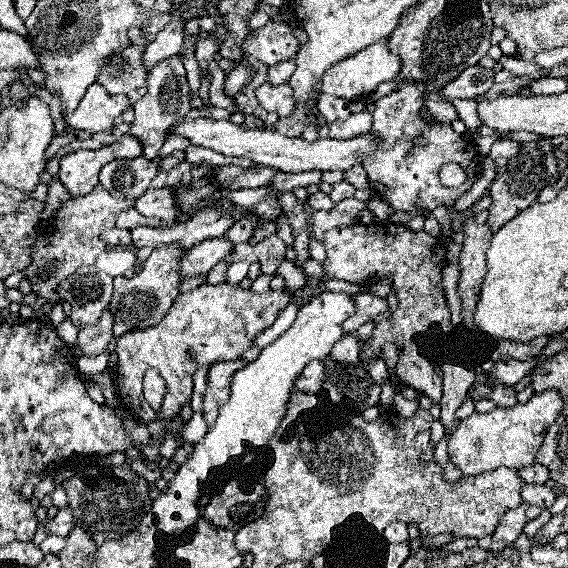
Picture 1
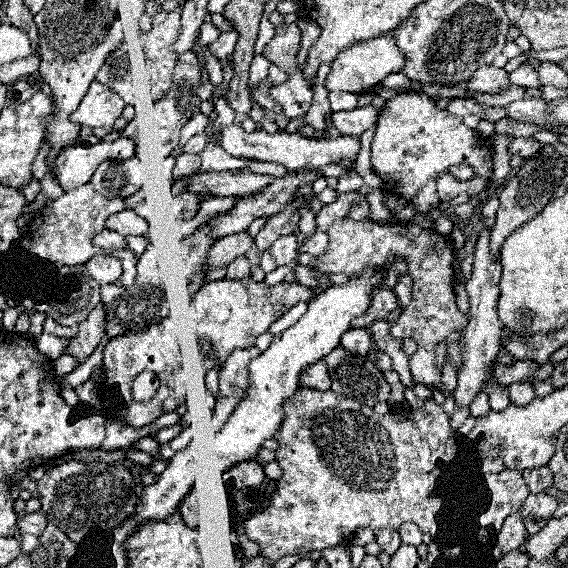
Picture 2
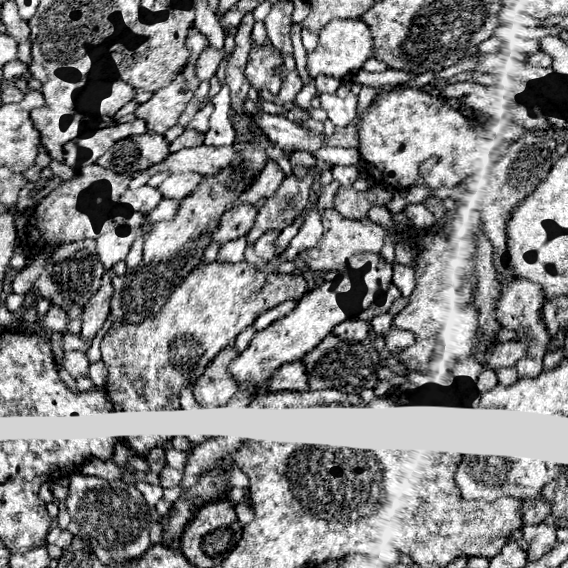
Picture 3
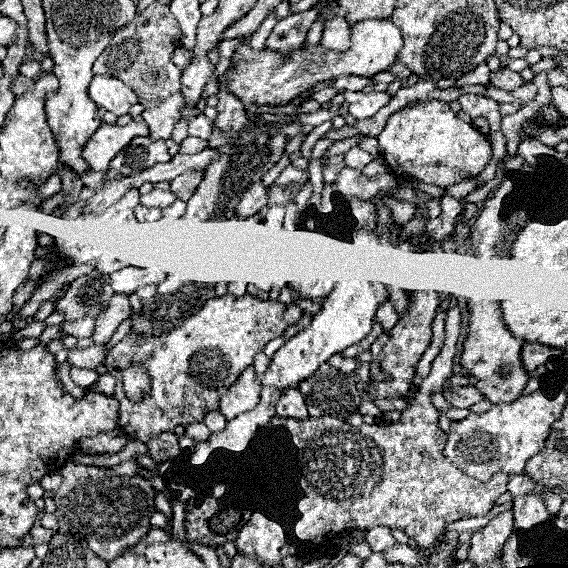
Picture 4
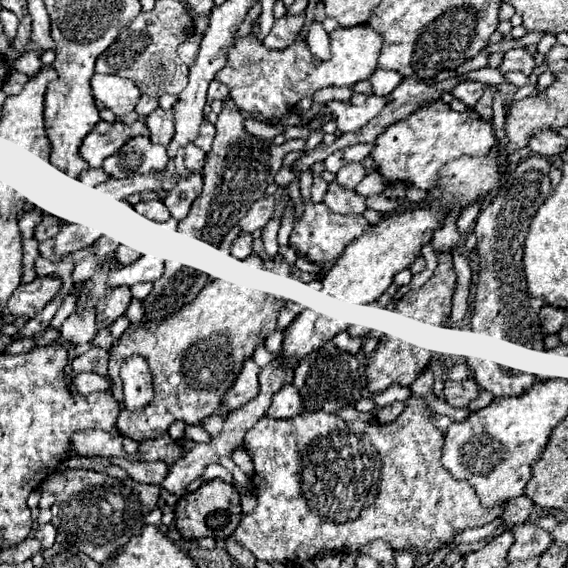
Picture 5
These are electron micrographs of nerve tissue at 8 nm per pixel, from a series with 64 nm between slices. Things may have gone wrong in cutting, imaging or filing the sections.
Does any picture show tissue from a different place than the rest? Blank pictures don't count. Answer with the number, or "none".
none

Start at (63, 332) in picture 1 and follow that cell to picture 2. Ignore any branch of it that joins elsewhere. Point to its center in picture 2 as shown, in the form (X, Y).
(53, 346)

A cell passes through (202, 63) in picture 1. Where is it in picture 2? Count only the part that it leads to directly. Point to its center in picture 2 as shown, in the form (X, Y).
(223, 48)

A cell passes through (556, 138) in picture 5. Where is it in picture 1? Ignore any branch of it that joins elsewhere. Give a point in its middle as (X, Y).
(504, 149)

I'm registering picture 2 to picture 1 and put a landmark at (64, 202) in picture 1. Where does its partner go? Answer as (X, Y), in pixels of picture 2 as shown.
(51, 197)

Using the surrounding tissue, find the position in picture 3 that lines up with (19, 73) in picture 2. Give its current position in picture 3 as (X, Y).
(12, 76)

